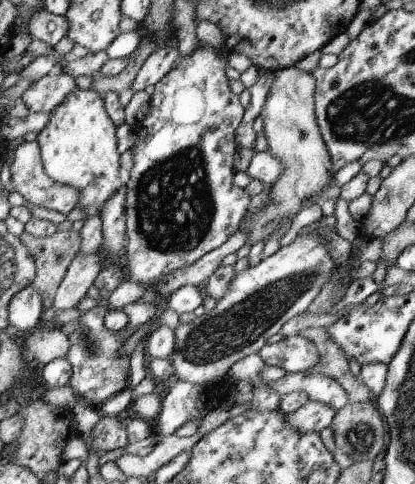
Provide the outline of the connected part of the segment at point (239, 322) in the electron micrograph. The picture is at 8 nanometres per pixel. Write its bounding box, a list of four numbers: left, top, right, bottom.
[168,231,336,388]

